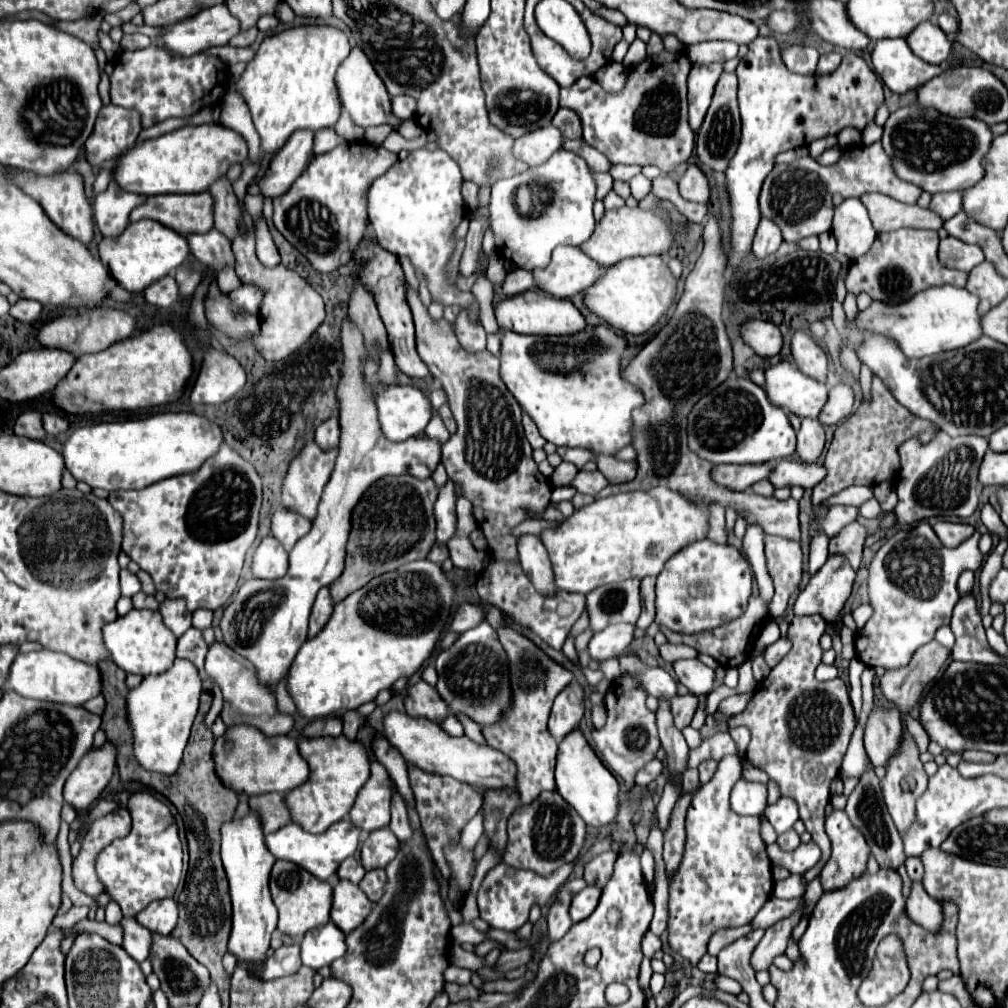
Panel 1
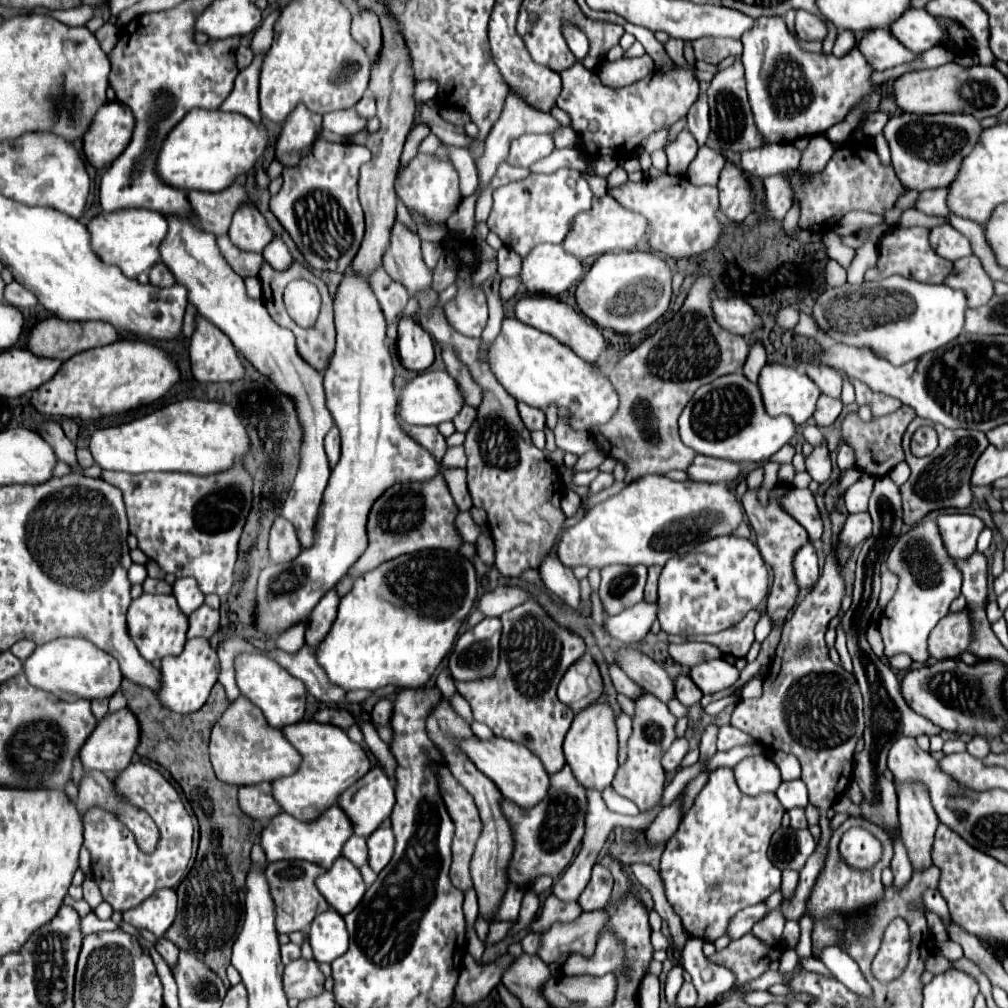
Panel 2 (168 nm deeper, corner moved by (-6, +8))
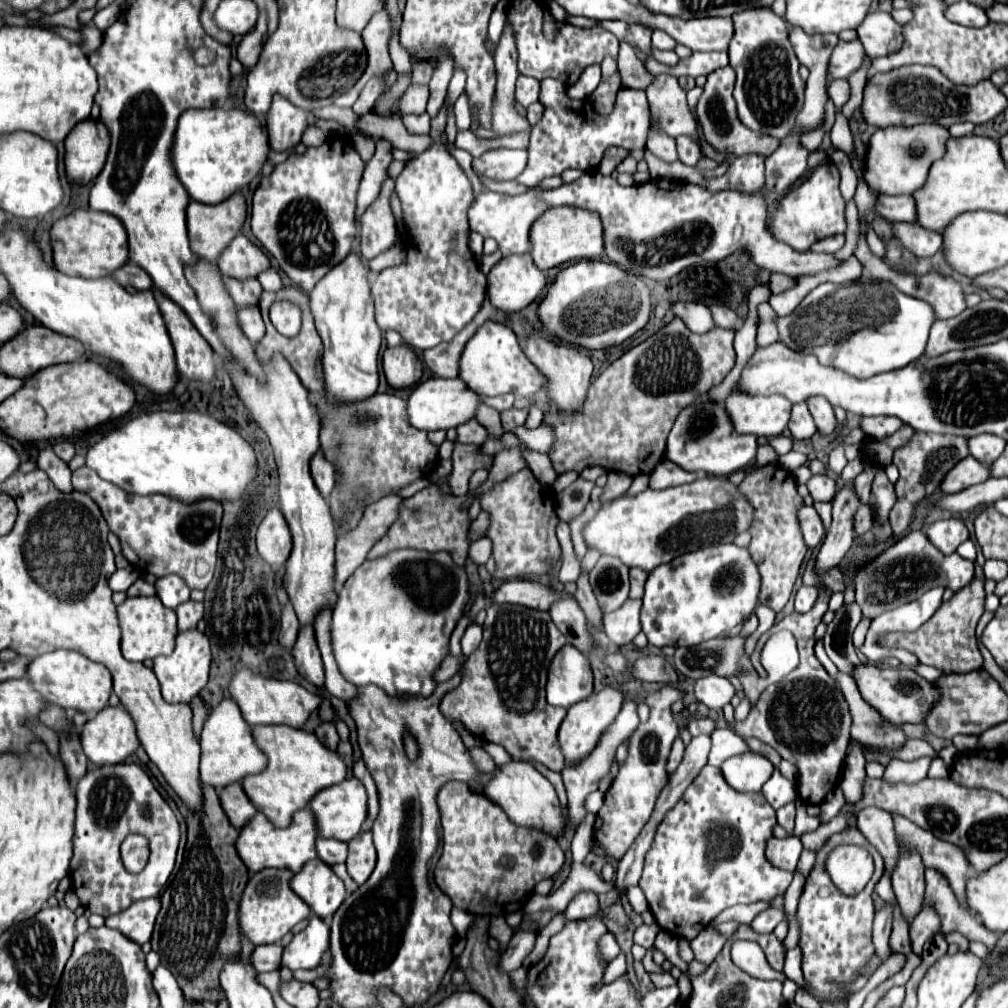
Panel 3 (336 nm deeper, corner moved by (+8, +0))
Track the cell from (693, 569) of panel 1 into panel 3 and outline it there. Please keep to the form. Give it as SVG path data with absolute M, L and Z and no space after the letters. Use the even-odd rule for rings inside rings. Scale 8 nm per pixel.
M719 544L689 552L649 572L641 610L643 632L649 638L649 644L657 648L695 646L709 638L717 638L731 632L753 614L759 588L761 576L747 548ZM733 572L737 574L737 580L733 580L735 584L721 586L721 576L727 574L733 578Z

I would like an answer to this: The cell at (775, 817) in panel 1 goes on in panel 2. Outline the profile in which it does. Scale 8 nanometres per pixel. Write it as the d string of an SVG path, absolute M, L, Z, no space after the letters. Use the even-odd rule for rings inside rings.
M791 780L791 782L783 782L777 788L777 798L781 802L781 806L785 810L791 808L805 808L807 806L807 788L801 780Z

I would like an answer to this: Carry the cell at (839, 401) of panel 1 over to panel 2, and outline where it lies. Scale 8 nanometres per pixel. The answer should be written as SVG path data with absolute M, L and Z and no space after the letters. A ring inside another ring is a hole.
M821 394L813 418L815 418L817 426L829 426L829 424L833 424L837 420L841 410L843 410L843 402L839 398L831 398L831 396Z

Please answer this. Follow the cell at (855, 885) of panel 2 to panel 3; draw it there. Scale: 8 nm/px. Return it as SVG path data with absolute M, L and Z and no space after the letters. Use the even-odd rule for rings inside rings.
M853 826L847 828L839 834L833 834L827 844L817 852L815 866L805 882L803 894L799 898L799 910L797 910L797 920L801 924L801 940L799 948L803 950L803 976L809 982L807 992L811 992L817 1000L827 1000L827 1002L847 1002L849 994L843 990L843 984L857 980L857 974L865 964L873 958L873 942L871 942L871 926L873 926L873 916L875 916L875 906L873 906L873 888L883 876L883 860L877 848L861 836L861 832ZM841 844L855 844L863 846L869 850L869 854L875 860L875 872L873 878L869 880L867 888L863 888L855 896L843 894L831 880L831 876L825 870L825 860L831 850L835 850Z

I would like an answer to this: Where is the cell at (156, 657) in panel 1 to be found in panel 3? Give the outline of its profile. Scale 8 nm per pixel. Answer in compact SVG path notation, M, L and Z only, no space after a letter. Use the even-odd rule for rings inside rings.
M157 596L127 598L117 606L117 614L121 626L121 652L127 660L143 662L147 658L157 658L161 654L173 652L177 636L177 616L175 610L165 608Z

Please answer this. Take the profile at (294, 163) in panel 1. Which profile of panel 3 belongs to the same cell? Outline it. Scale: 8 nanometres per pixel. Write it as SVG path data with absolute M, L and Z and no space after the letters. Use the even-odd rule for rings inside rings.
M273 96L273 104L267 114L269 144L275 152L291 150L301 142L305 128L309 126L309 116L303 108L289 104L283 96Z

